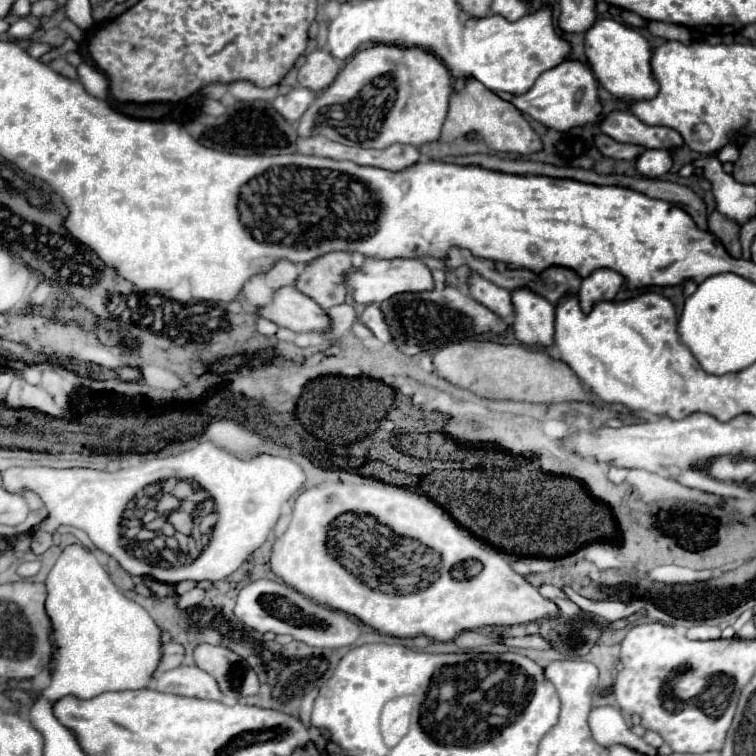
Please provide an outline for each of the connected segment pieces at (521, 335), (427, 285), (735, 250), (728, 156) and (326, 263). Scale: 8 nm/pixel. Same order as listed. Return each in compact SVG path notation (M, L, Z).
M529 289L511 293L515 305L513 329L521 343L533 347L551 347L555 337L555 307Z
M365 259L363 269L353 271L349 275L349 287L353 289L353 295L355 295L357 303L369 305L369 303L383 303L397 293L431 291L435 287L435 283L433 283L431 269L423 261L415 261L415 259L395 259L395 261Z
M715 211L713 215L709 215L707 225L709 225L709 231L715 233L721 239L721 243L727 247L727 251L733 257L741 257L741 241L739 241L741 225L737 221L733 221L733 219L721 215L719 211Z
M729 145L729 147L723 147L719 153L717 153L717 159L721 163L735 163L739 157L739 147L737 145Z
M329 253L317 259L317 263L309 263L309 267L299 275L295 287L317 301L323 309L331 309L345 303L345 295L349 291L347 275L351 269L351 255Z

